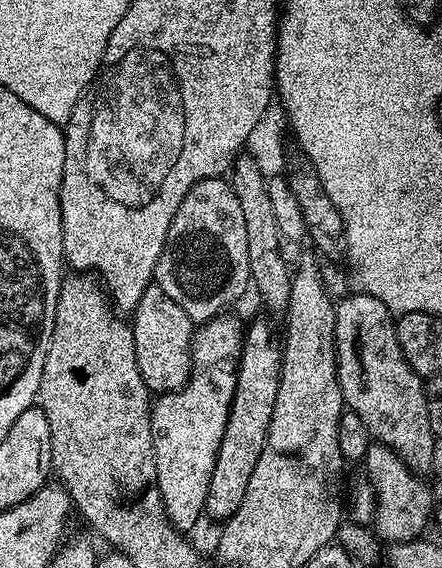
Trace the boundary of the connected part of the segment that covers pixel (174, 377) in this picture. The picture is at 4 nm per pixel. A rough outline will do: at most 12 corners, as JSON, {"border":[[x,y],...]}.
{"border":[[160,285],[138,299],[130,328],[148,390],[192,375],[194,323]]}

